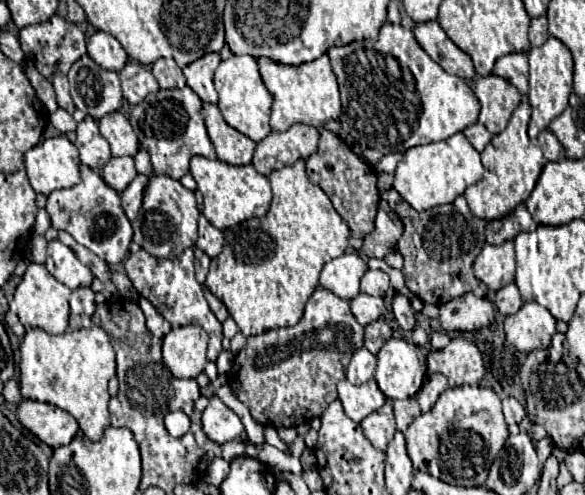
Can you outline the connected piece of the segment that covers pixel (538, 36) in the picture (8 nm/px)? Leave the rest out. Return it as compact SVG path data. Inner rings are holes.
M545 16L533 18L531 20L531 26L529 26L529 42L531 42L531 46L541 46L547 38L549 38L547 18Z

